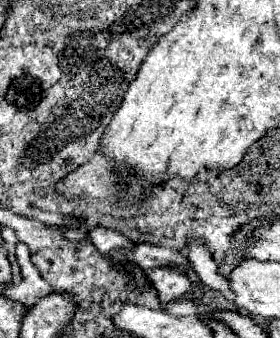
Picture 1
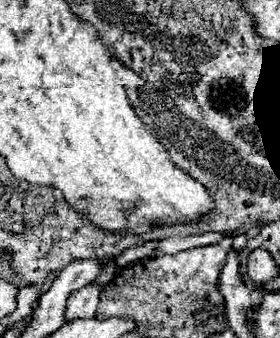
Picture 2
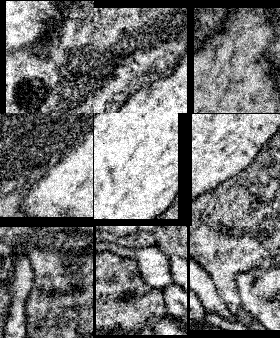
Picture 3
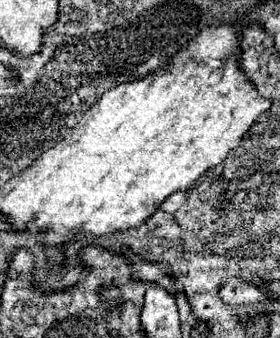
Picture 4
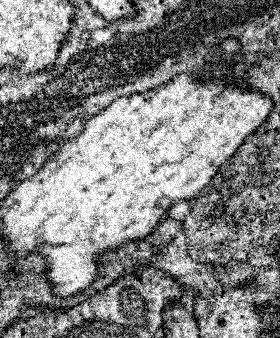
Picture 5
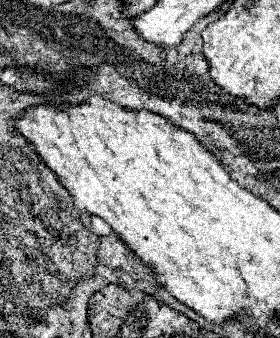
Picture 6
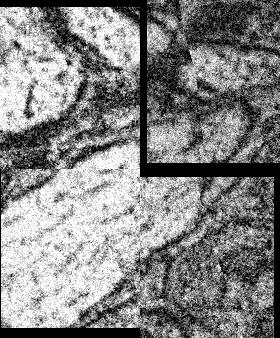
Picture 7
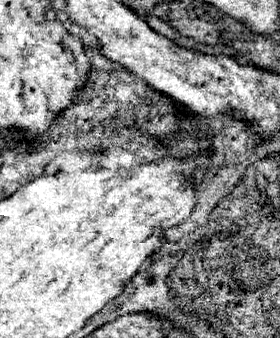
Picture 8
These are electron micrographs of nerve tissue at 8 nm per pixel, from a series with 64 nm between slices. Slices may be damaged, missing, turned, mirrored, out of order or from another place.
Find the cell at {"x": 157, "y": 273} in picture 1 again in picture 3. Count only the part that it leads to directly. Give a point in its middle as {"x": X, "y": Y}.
{"x": 179, "y": 304}

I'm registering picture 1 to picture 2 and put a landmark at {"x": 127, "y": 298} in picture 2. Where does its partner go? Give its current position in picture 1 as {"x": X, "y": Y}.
{"x": 129, "y": 293}

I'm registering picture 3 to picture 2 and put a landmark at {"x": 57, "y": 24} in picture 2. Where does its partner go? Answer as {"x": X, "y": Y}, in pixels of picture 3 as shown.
{"x": 224, "y": 30}

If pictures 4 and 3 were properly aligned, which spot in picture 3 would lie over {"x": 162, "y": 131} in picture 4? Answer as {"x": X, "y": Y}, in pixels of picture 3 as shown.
{"x": 167, "y": 134}

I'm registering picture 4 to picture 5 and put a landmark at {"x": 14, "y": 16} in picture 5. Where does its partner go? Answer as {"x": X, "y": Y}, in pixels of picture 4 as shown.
{"x": 5, "y": 12}

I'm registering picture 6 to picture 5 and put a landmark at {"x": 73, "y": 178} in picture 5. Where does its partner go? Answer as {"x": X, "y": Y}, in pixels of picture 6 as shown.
{"x": 203, "y": 190}

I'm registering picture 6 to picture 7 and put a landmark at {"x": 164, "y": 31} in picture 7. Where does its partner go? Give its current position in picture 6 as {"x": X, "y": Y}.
{"x": 124, "y": 29}

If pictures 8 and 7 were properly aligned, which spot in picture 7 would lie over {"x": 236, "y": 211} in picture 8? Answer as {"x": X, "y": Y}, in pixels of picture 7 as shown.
{"x": 238, "y": 211}

